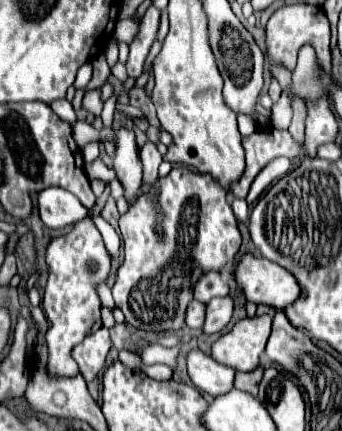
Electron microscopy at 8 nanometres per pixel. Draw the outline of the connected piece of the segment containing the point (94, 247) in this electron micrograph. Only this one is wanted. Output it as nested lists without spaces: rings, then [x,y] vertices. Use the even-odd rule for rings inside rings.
[[[84,218],[74,224],[72,232],[58,236],[50,242],[46,250],[46,264],[48,264],[48,282],[42,298],[42,306],[46,318],[50,320],[50,328],[46,332],[46,346],[48,346],[48,364],[46,370],[58,378],[74,378],[78,374],[76,362],[72,362],[72,346],[80,344],[94,328],[100,328],[100,298],[98,286],[108,280],[110,274],[110,256],[104,250],[102,236],[94,226],[92,218]],[[88,260],[98,262],[98,270],[90,274],[86,268]]]

